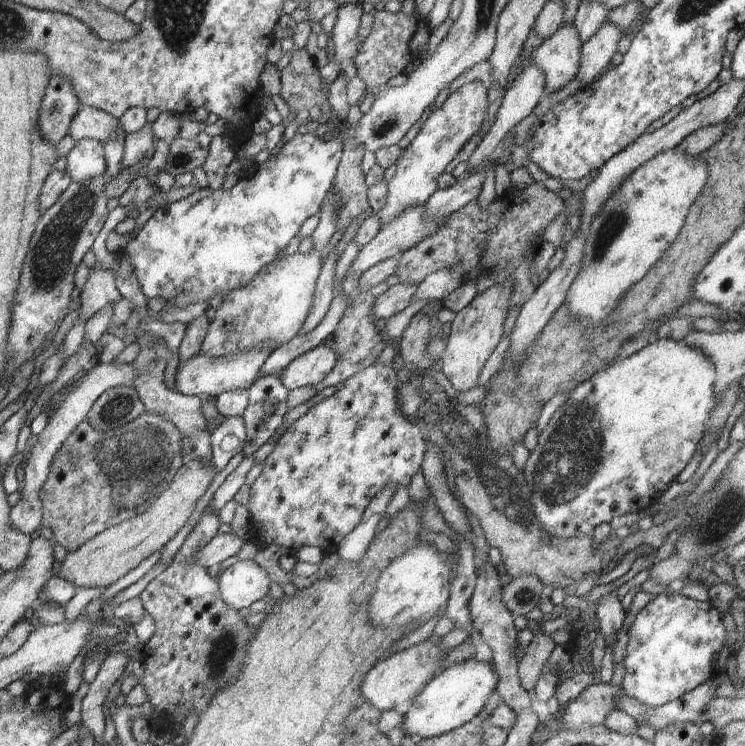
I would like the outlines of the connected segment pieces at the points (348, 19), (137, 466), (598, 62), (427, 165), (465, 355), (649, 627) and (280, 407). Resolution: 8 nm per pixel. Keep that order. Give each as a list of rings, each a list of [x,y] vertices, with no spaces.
[[[348,2],[338,7],[337,13],[331,34],[336,46],[335,59],[339,62],[339,72],[340,74],[344,72],[348,84],[357,75],[354,58],[359,53],[358,48],[363,46],[358,38],[358,28],[363,13],[362,5]]]
[[[144,411],[144,414],[132,422],[114,428],[112,432],[110,430],[98,432],[88,424],[87,420],[82,422],[54,455],[48,478],[40,490],[43,514],[41,527],[50,528],[54,534],[55,544],[60,544],[70,554],[76,552],[87,540],[104,528],[107,529],[112,524],[142,514],[146,507],[156,502],[158,496],[170,486],[172,478],[184,464],[185,458],[180,448],[182,436],[175,424],[148,411]]]
[[[606,21],[582,45],[578,72],[575,78],[580,80],[584,87],[598,79],[598,74],[610,64],[612,56],[618,52],[618,42],[624,33],[621,33],[616,24]]]
[[[481,80],[465,83],[447,96],[446,101],[429,114],[418,135],[397,161],[396,174],[389,183],[384,208],[376,213],[382,225],[392,222],[398,212],[413,205],[424,205],[435,190],[446,166],[454,160],[460,149],[481,128],[488,112],[488,88]]]
[[[512,278],[498,282],[496,286],[476,294],[474,299],[460,310],[451,322],[451,329],[442,354],[442,372],[458,393],[472,390],[478,384],[480,371],[486,360],[498,346],[504,334],[504,321],[510,309]]]
[[[680,593],[656,595],[652,602],[638,612],[628,627],[624,658],[626,673],[621,683],[625,694],[650,708],[660,707],[712,680],[718,671],[716,658],[724,646],[726,630],[729,628],[728,621],[720,617],[720,611],[712,602],[698,601]]]
[[[259,376],[251,384],[251,387],[247,388],[247,391],[249,403],[244,410],[244,414],[241,414],[247,434],[247,439],[243,446],[244,458],[250,458],[258,448],[266,444],[274,436],[276,430],[282,425],[284,414],[290,409],[288,404],[286,404],[290,390],[280,382],[278,376]]]

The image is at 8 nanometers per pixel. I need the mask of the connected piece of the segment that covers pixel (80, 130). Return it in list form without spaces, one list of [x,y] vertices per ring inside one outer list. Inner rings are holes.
[[[82,104],[74,114],[69,128],[69,135],[75,141],[88,138],[104,142],[104,140],[112,140],[118,132],[124,133],[120,128],[119,119],[96,107]]]

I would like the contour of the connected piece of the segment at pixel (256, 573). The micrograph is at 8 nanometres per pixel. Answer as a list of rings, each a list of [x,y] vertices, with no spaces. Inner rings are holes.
[[[239,559],[217,581],[222,600],[239,611],[268,596],[271,583],[266,570],[252,559]]]

